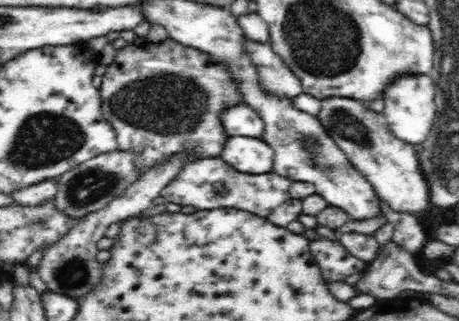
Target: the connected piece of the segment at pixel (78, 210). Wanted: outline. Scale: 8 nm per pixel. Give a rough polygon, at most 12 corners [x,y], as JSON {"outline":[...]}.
{"outline":[[114,149],[58,178],[56,210],[84,217],[142,177]]}

